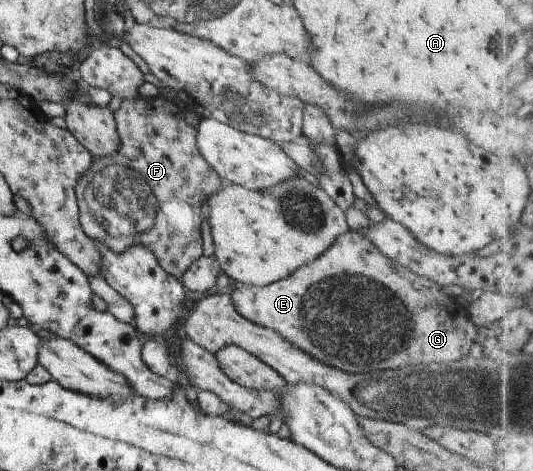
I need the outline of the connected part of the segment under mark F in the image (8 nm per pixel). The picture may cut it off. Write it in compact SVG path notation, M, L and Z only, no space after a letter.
M158 94L151 98L138 97L135 100L122 100L119 108L115 111L115 128L121 141L119 150L107 158L100 159L99 162L93 159L93 165L82 175L75 187L75 198L77 199L79 224L82 231L92 240L106 244L113 252L124 251L124 248L140 244L147 247L158 260L160 267L168 272L173 278L180 279L182 272L192 263L202 256L202 240L200 238L200 223L202 223L202 203L207 201L209 196L221 189L221 177L213 171L206 163L206 160L200 155L196 147L196 129L188 124L182 116L182 109L176 106L172 100L167 100L164 96Z

